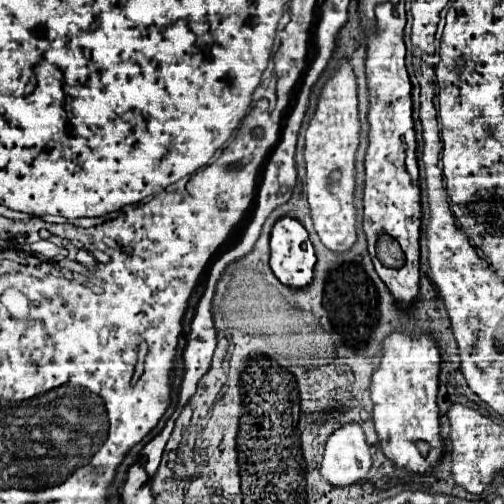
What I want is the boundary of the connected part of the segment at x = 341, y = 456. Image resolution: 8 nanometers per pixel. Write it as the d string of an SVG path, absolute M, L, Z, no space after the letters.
M344 424L326 442L320 466L322 480L336 488L364 482L372 468L370 448L360 424Z

